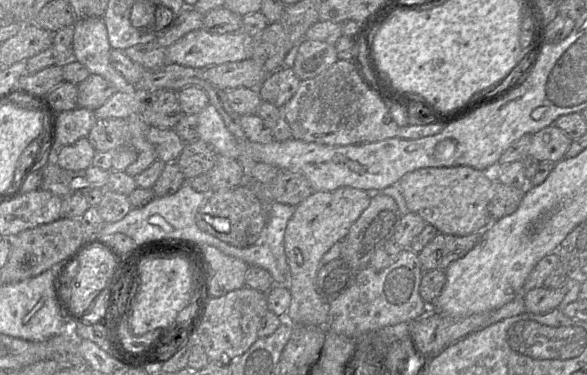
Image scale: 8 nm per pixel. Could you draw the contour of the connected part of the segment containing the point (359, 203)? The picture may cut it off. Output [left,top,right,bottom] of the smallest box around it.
[284,187,369,327]

